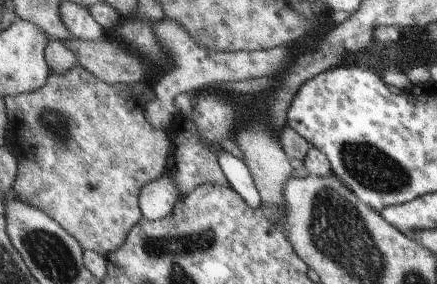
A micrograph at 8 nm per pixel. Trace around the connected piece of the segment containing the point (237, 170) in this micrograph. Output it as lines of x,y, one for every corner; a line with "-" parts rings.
201,136
199,143
203,148
213,153
217,158
219,166
223,171
224,177
228,180
231,188
235,189
246,204
252,209
260,206
260,194
254,185
253,177
244,163
244,160
234,156
232,153
225,152
207,138

